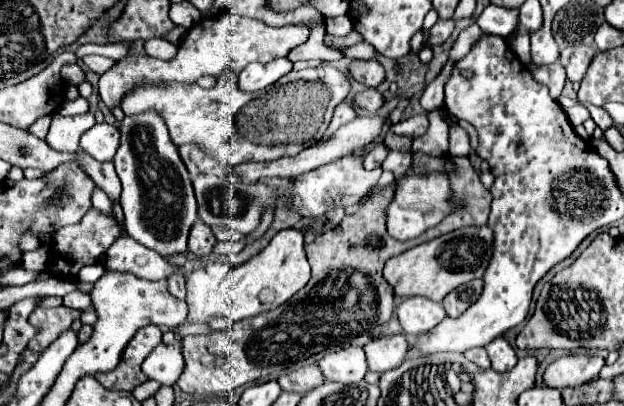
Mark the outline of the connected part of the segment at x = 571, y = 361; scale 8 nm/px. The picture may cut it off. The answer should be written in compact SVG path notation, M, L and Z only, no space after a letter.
M563 355L553 361L545 373L543 381L547 387L579 387L595 379L605 365L605 359L599 355Z

